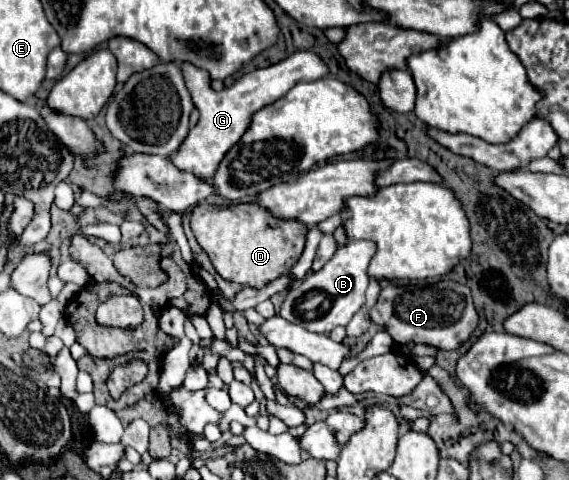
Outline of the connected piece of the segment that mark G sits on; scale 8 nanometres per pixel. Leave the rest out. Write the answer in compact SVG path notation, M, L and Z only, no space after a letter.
M295 52L279 64L273 64L273 66L261 68L261 70L253 70L253 72L245 74L243 78L239 78L233 86L229 86L221 92L215 92L211 88L211 78L209 78L207 70L191 66L189 62L183 62L181 70L183 70L185 86L191 94L191 100L201 116L199 116L199 122L189 130L187 138L183 140L183 146L179 146L179 150L175 154L171 154L169 160L173 162L175 168L187 170L187 172L195 174L197 178L211 178L215 174L219 162L223 160L227 150L239 142L243 132L249 128L251 116L257 110L283 98L295 84L305 82L305 80L319 80L329 74L325 62L313 52Z

